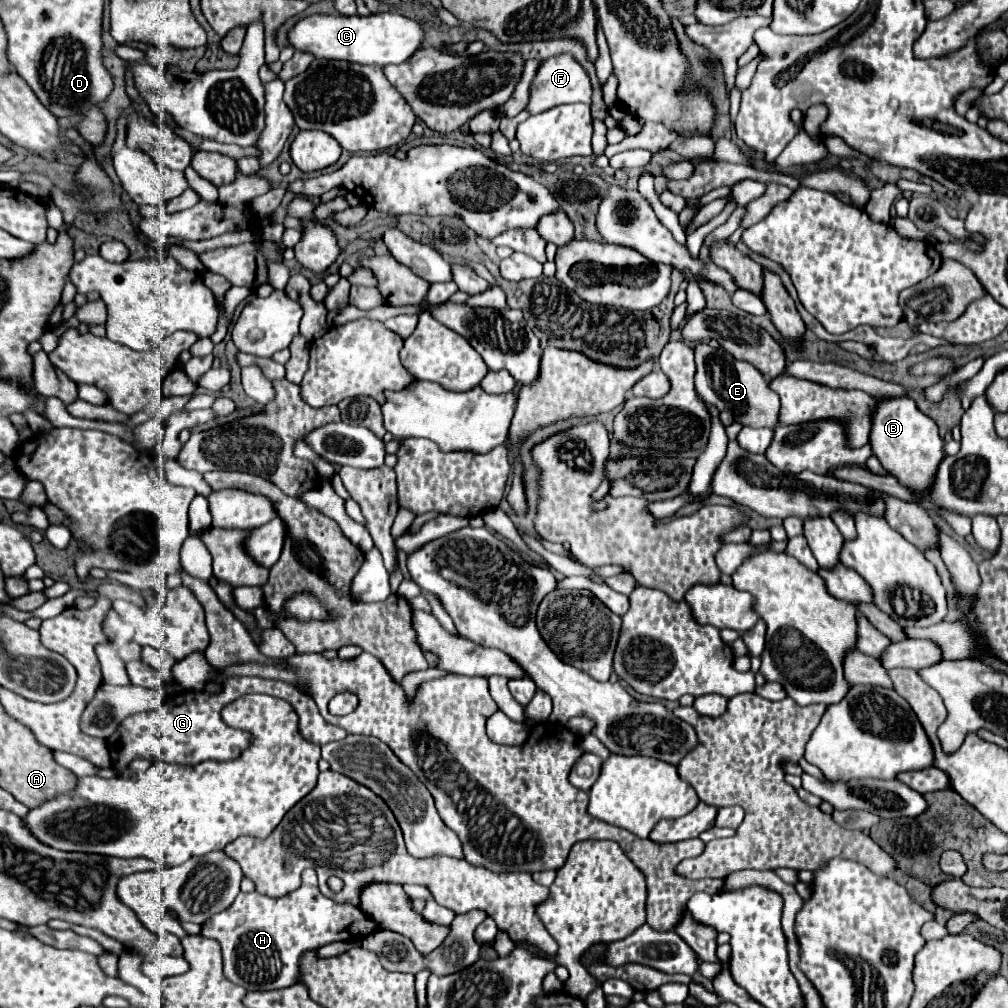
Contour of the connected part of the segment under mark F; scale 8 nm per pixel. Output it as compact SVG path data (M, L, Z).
M560 54L540 62L540 68L536 70L536 76L530 84L530 98L526 104L526 112L540 114L548 108L554 108L560 104L572 104L572 102L590 104L590 98L592 98L592 86L584 68L570 54Z

